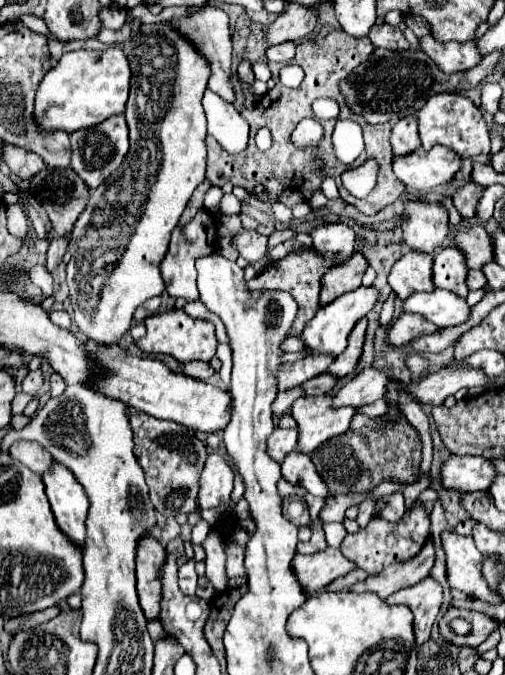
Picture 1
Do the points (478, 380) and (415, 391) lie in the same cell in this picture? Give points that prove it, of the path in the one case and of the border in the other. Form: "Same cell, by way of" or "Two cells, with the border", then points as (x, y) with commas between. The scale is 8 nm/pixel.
Same cell, by way of (425, 386)

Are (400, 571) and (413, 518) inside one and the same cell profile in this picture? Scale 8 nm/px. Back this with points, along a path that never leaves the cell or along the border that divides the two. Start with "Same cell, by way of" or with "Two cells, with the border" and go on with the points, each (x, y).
Two cells, with the border (368, 575), (380, 574), (387, 566), (395, 562), (410, 561), (411, 558), (416, 557), (422, 550), (428, 535), (430, 535)

